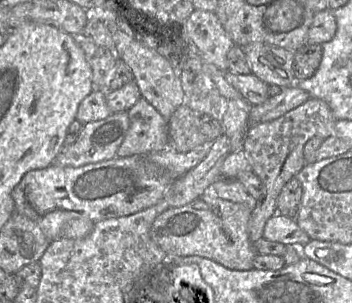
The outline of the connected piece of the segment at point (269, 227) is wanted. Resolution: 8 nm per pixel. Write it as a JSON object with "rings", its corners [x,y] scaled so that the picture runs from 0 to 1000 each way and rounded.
{"rings":[[[778,706],[753,739],[747,782],[807,809],[858,818],[884,785],[849,749],[841,726],[801,706]]]}

